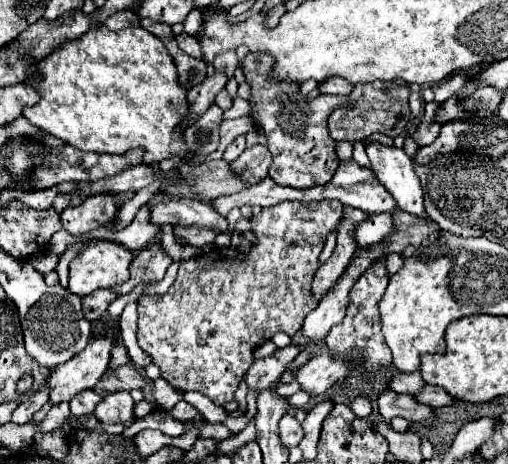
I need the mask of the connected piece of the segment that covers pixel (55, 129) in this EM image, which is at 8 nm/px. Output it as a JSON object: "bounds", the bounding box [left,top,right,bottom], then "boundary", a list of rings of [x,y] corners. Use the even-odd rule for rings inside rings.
{"bounds":[24,25,192,165],"boundary":[[[104,25],[100,29],[82,35],[82,39],[66,41],[52,55],[42,59],[36,69],[28,75],[32,77],[32,87],[40,93],[40,103],[24,109],[24,117],[38,129],[62,139],[64,143],[92,153],[110,153],[126,155],[134,147],[144,149],[140,163],[158,165],[164,159],[192,159],[192,153],[186,147],[180,125],[186,121],[190,109],[186,99],[186,89],[178,81],[176,65],[158,37],[148,33],[142,27],[128,27],[120,31],[108,31]],[[36,75],[42,75],[42,81],[36,81]]]}

